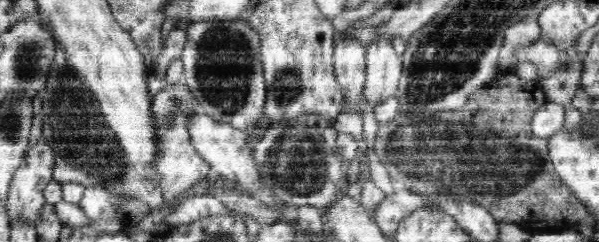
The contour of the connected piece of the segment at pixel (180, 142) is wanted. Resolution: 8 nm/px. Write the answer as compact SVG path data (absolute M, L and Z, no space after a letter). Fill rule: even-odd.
M183 81L165 85L157 95L152 96L150 106L150 110L155 111L154 135L159 135L159 163L155 163L154 171L159 171L158 178L163 179L162 198L165 202L211 173L209 162L197 153L189 134L191 117L203 111Z

